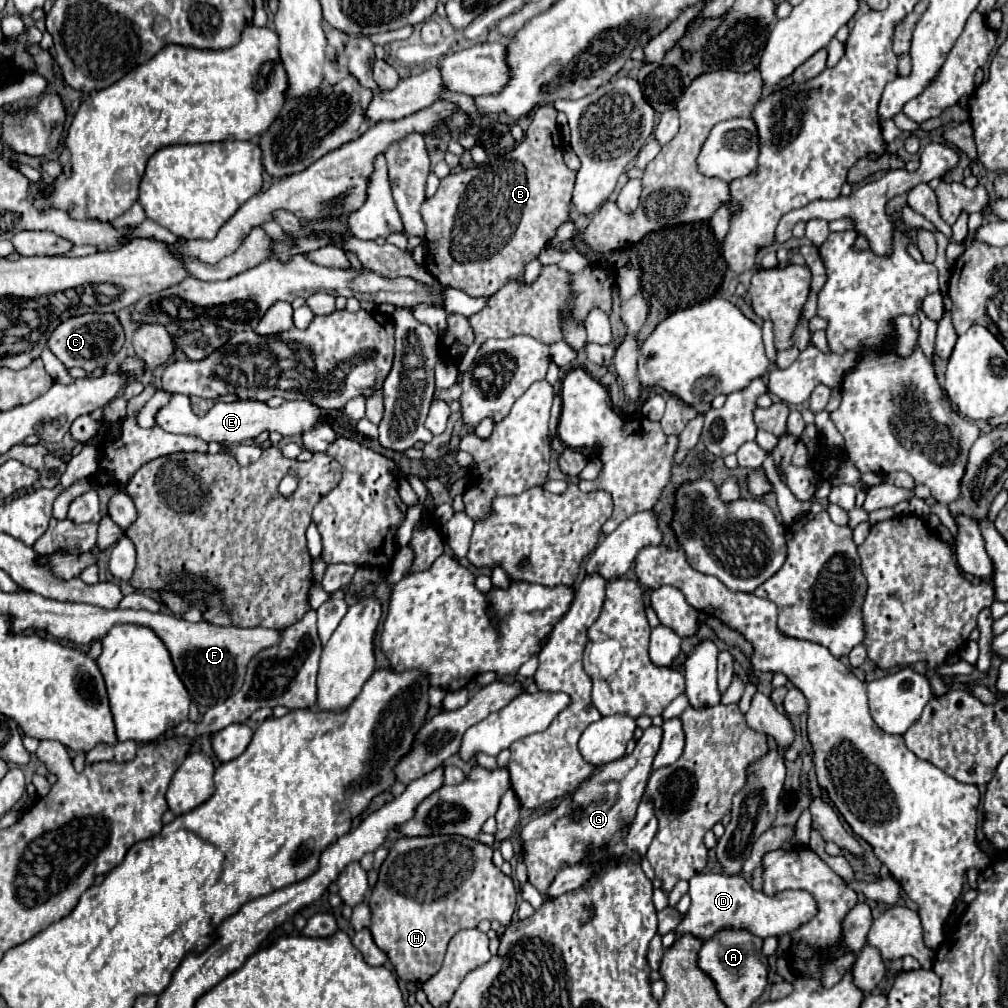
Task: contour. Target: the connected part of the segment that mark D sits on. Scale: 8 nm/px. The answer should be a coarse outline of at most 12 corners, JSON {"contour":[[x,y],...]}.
{"contour":[[696,874],[676,936],[734,928],[782,936],[816,914],[812,894],[754,892],[742,876]]}

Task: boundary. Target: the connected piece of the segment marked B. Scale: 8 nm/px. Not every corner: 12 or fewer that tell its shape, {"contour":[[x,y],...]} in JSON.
{"contour":[[554,106],[422,204],[424,266],[492,296],[570,218]]}

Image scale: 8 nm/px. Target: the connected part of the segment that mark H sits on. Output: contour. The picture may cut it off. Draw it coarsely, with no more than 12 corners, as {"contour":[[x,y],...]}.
{"contour":[[400,838],[370,894],[370,932],[404,982],[450,938],[510,924],[492,848]]}

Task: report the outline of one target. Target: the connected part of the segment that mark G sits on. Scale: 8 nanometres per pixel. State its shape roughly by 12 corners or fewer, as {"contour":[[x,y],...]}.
{"contour":[[662,740],[600,766],[558,808],[522,828],[528,880],[544,898],[632,822]]}

